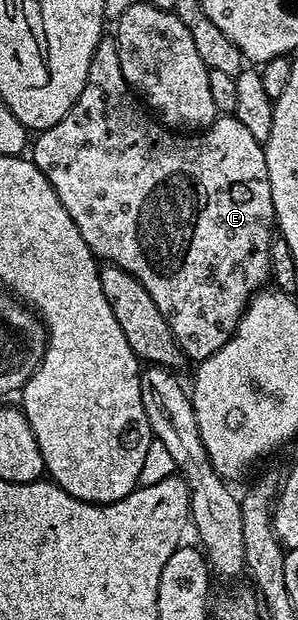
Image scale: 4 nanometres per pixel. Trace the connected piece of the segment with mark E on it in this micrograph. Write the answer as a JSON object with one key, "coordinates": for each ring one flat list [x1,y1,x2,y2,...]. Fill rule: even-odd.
{"coordinates":[[112,36,101,38,98,48,94,48,94,56,90,64,90,72,86,72,86,88,82,88,82,96,66,112,66,116,58,124,54,124,49,130,39,131,35,135,30,146,30,161,50,180,58,200,62,200,62,208,70,212,70,220,82,232,82,240,91,248,97,259,108,264,115,264,127,274,132,274,146,288,150,300,162,312,162,316,172,328,172,334,180,345,183,357,203,360,209,358,217,350,216,336,220,324,228,318,226,314,226,292,228,288,238,288,240,298,251,298,252,293,246,292,248,286,259,290,269,281,272,273,271,244,274,239,274,227,276,226,276,213,274,212,274,200,270,196,270,180,266,172,266,156,264,147,258,140,254,140,251,132,244,127,234,116,220,116,212,126,185,136,175,129,161,124,145,107,139,97,130,89,129,84,122,74,122,64,118,60,118,48,116,39]]}

